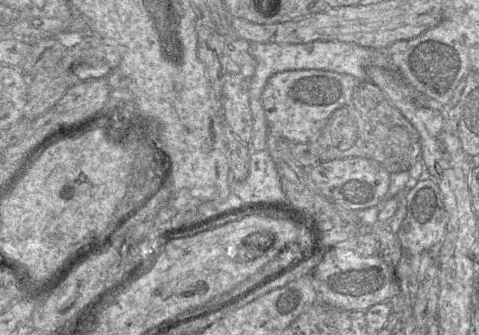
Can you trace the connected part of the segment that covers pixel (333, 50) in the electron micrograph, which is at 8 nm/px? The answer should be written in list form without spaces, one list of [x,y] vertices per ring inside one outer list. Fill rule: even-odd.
[[[316,40],[304,44],[277,44],[277,43],[250,43],[250,52],[256,61],[256,70],[254,75],[249,79],[249,102],[250,97],[256,96],[261,98],[262,91],[266,86],[269,78],[279,72],[290,70],[327,70],[342,74],[348,74],[358,80],[366,80],[366,68],[368,66],[378,66],[390,72],[397,72],[394,64],[390,60],[386,50],[376,50],[359,46],[355,43],[342,41],[324,41]]]

